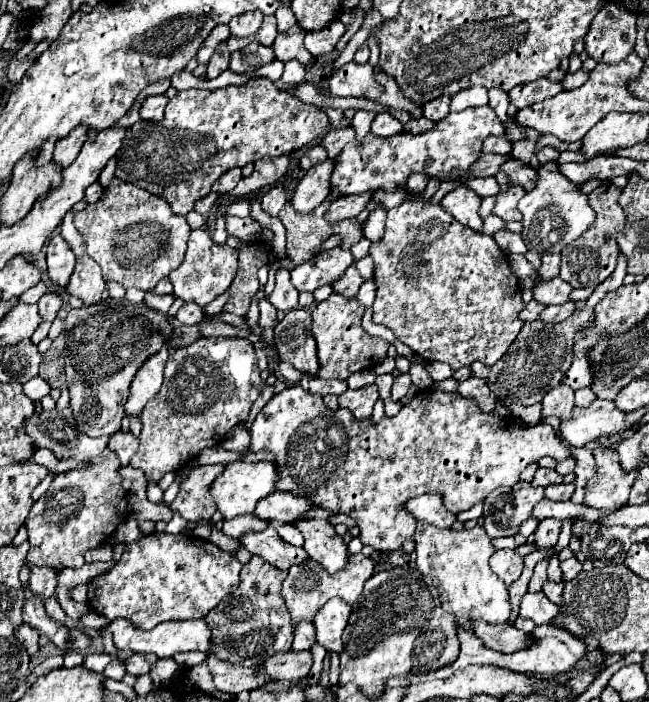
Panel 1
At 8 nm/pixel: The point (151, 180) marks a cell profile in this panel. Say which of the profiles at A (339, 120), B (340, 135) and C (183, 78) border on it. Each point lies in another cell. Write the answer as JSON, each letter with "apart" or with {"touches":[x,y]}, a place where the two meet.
{"A":{"touches":[327,116]},"B":{"touches":[323,134]},"C":{"touches":[187,88]}}

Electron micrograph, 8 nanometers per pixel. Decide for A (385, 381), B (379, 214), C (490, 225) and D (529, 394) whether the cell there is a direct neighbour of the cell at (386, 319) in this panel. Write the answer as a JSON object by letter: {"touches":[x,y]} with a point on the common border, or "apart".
{"A":"apart","B":{"touches":[383,228]},"C":{"touches":[486,233]},"D":{"touches":[502,355]}}

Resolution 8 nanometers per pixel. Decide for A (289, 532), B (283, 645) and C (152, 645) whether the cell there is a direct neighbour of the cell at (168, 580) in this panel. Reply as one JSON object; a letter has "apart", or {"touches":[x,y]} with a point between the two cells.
{"A":"apart","B":{"touches":[229,594]},"C":{"touches":[157,624]}}

